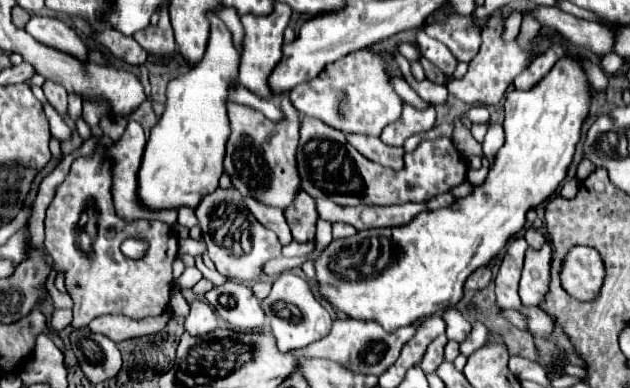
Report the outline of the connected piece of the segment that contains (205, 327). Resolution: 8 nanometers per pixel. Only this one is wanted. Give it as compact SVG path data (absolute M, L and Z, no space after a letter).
M192 302L192 310L186 318L186 332L190 334L208 334L218 328L218 316L214 314L212 306L206 302Z

